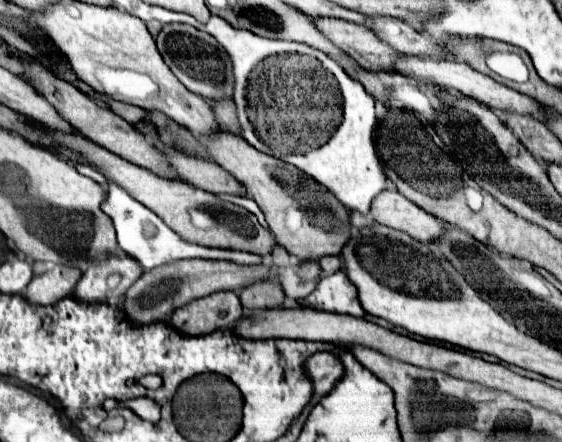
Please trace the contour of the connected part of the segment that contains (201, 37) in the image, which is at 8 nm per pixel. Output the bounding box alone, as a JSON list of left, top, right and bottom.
[156,24,234,100]

